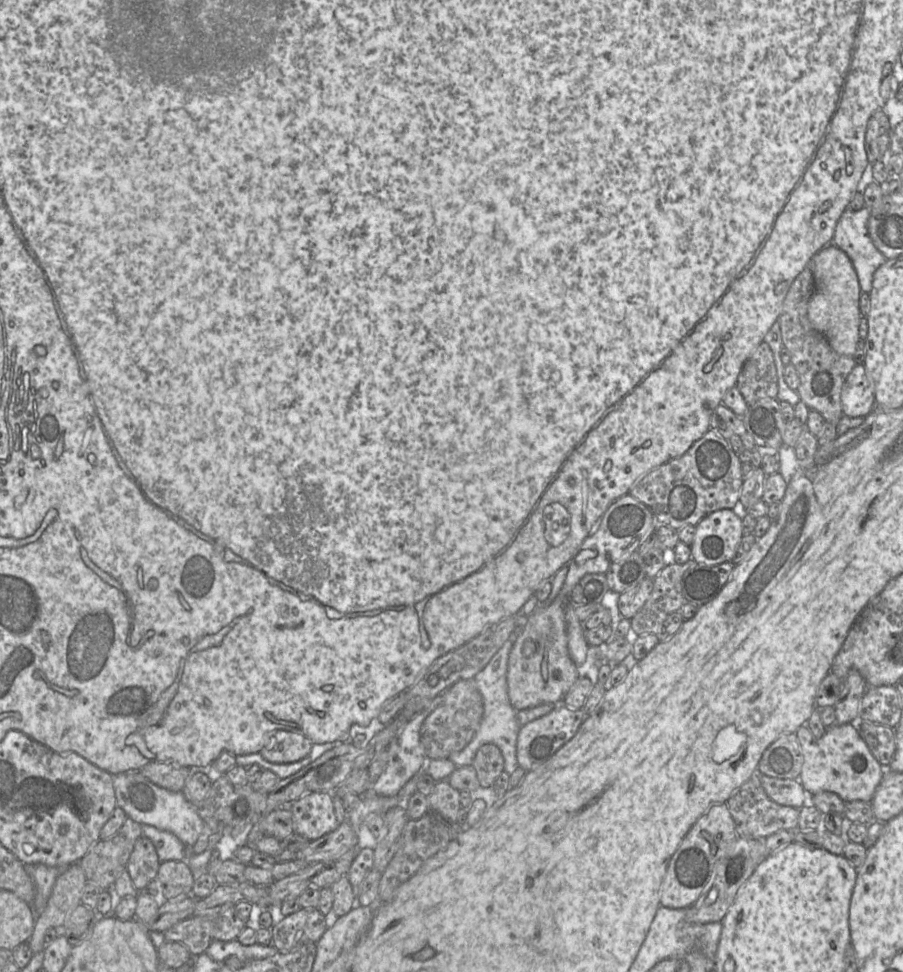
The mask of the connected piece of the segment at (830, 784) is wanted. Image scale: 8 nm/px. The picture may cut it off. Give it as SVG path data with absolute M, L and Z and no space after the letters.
M836 724L827 728L821 738L813 736L807 725L798 728L796 735L803 753L803 765L799 783L816 794L822 791L836 793L846 803L855 800L871 802L885 769L870 752L856 727Z

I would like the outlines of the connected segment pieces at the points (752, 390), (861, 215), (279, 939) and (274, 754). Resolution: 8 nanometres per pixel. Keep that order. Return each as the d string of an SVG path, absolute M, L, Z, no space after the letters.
M762 341L744 363L736 387L748 405L778 395L778 377L770 346Z
M863 207L859 211L846 209L840 216L832 243L843 250L850 258L856 271L861 292L870 293L875 271L887 260L884 255L874 245L868 231L868 220L870 208Z
M302 908L274 925L273 946L292 952L304 944L317 943L327 929L326 916L318 908Z
M277 729L266 736L266 745L259 751L264 759L273 763L291 763L307 757L313 742L304 734Z

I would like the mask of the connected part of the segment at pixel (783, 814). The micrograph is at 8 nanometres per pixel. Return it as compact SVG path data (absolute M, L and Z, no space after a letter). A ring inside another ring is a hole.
M753 775L726 801L735 822L736 834L741 838L766 839L780 830L798 829L799 809L771 800L761 785L759 775Z

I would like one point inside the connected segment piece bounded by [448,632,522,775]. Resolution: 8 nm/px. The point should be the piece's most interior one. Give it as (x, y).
(500, 726)

